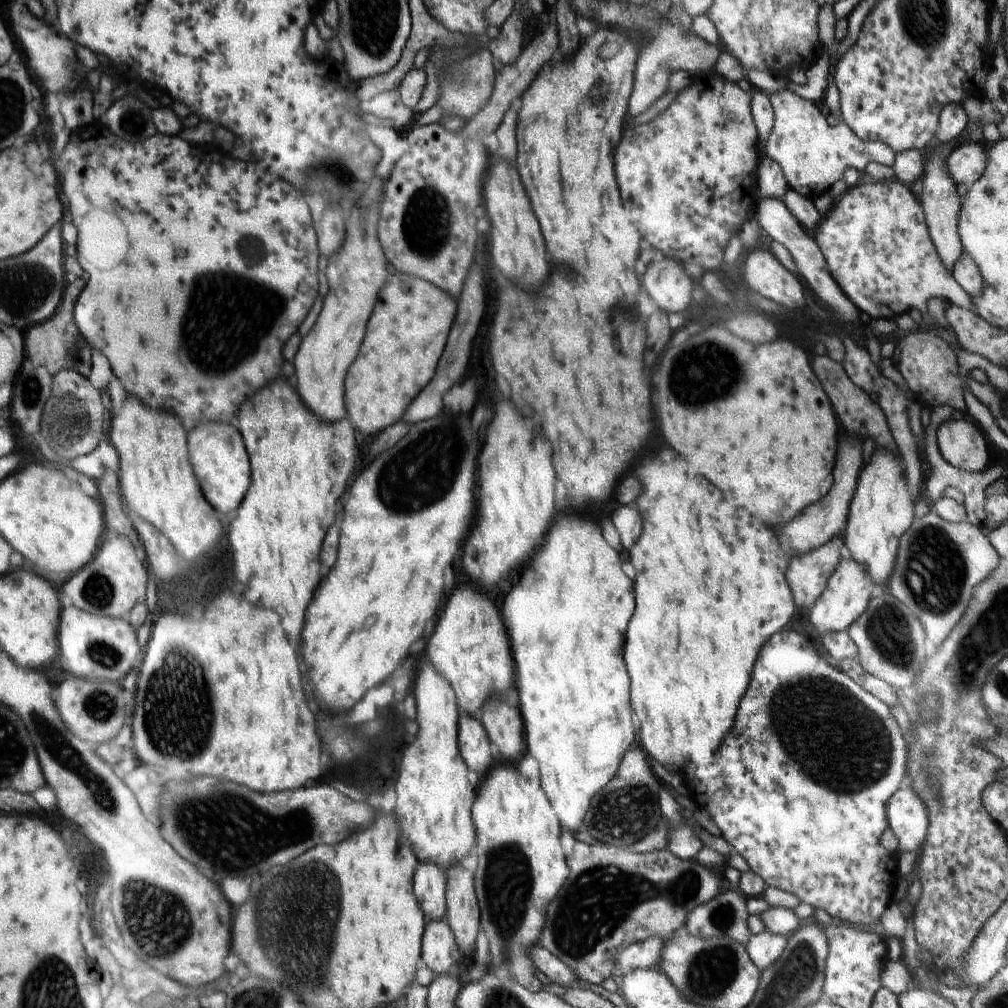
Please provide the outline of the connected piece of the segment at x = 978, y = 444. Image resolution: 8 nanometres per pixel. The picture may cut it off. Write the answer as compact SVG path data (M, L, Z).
M968 418L950 419L937 428L937 448L942 458L963 471L979 473L991 466L984 430Z

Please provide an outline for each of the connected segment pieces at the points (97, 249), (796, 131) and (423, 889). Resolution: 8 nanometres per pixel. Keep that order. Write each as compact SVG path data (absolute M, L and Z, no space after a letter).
M88 126L71 133L60 158L62 164L57 162L56 166L62 166L62 190L68 196L68 206L74 218L72 222L78 228L78 262L88 274L88 290L84 290L84 298L80 298L80 306L75 306L74 314L75 322L80 322L80 330L84 330L84 338L88 338L88 342L96 344L106 354L114 374L120 378L126 392L144 398L144 402L148 402L150 406L158 406L178 414L188 432L200 420L226 422L230 414L234 414L244 402L244 398L252 396L256 390L278 378L284 362L282 346L290 336L298 333L298 328L319 294L318 237L315 228L312 228L310 210L304 202L302 192L278 174L268 172L258 162L232 158L218 144L198 144L194 148L192 144L176 136L166 136L158 132L152 138L144 140L144 144L130 144L104 126Z
M789 89L770 94L769 99L773 108L773 129L767 138L766 156L779 164L789 188L807 199L814 201L826 194L848 168L862 172L869 162L893 166L895 152L887 144L860 140L845 122L828 125L814 101L807 101Z
M419 861L413 880L414 896L425 912L426 920L444 918L445 868L434 861Z

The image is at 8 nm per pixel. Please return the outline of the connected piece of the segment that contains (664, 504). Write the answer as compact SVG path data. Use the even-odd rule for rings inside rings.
M662 448L660 452L656 452L652 458L646 458L638 468L636 468L636 476L638 476L638 480L640 480L640 484L642 484L642 492L640 492L640 496L638 496L638 500L636 500L636 504L638 504L638 512L640 514L646 514L646 516L642 516L642 524L644 524L644 532L642 532L642 536L640 536L640 540L636 542L636 546L630 550L630 562L632 562L632 566L636 568L636 578L634 578L634 594L636 594L636 612L634 612L634 616L632 616L632 620L630 620L630 626L628 626L628 630L626 630L626 648L624 648L624 662L626 662L626 668L628 668L628 676L630 676L630 694L632 694L632 710L638 714L638 718L640 718L640 740L642 740L642 744L644 744L644 748L646 748L646 752L652 756L652 758L656 758L658 762L662 762L664 766L682 766L684 762L694 762L696 766L706 768L706 766L710 766L710 762L712 762L712 754L718 750L718 746L720 746L720 742L722 742L722 736L732 728L732 722L734 722L734 714L736 714L736 706L738 706L738 702L740 702L740 698L744 696L744 690L746 690L746 686L748 686L748 682L750 682L750 672L752 672L752 666L754 666L754 662L756 662L756 658L758 658L758 652L760 652L760 648L768 642L768 639L778 631L782 631L784 626L788 624L790 618L794 614L795 604L793 602L793 596L788 586L788 581L786 578L786 573L788 570L790 555L784 551L784 548L778 542L778 538L774 536L774 532L770 530L770 528L766 528L764 526L764 522L760 520L762 516L762 512L756 512L756 516L752 516L752 514L748 514L744 508L740 508L740 506L736 506L734 504L734 500L732 500L732 492L728 492L728 488L730 486L726 486L726 490L722 488L722 490L718 490L714 484L710 484L702 474L700 474L700 468L696 468L696 466L690 466L690 462L686 462L680 454L676 454L672 448Z

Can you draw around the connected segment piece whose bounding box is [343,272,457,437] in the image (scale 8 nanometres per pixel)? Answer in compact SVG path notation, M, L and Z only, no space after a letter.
M400 272L396 276L388 277L388 282L382 289L368 319L366 334L358 356L349 366L343 384L347 417L354 422L356 430L364 437L382 432L387 426L402 421L412 398L416 398L418 392L428 384L426 380L432 380L436 364L440 360L440 352L446 346L446 338L456 309L456 302L448 298L444 292L440 292L431 282L410 278Z

